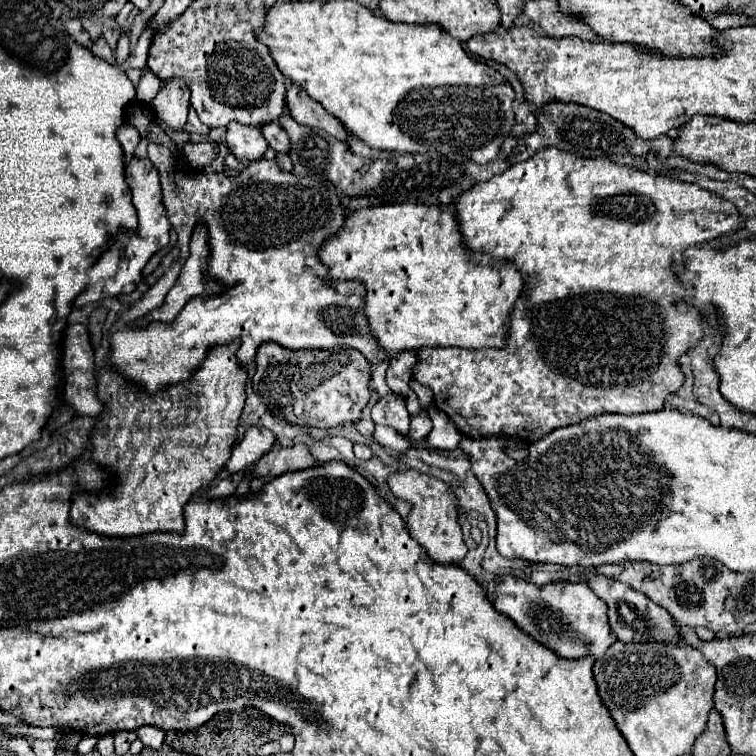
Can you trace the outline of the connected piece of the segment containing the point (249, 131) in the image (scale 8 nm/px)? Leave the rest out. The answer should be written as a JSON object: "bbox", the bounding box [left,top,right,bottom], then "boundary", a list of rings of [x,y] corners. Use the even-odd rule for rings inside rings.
{"bbox":[227,123,269,161],"boundary":[[[241,123],[227,125],[227,145],[239,161],[257,161],[269,147],[259,127],[249,127]]]}

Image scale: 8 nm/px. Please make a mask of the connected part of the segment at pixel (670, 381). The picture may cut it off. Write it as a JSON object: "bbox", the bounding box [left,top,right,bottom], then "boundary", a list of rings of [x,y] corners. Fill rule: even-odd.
{"bbox":[413,147,743,445],"boundary":[[[555,147],[541,149],[537,155],[527,159],[525,163],[517,163],[509,167],[505,173],[475,185],[471,191],[463,193],[455,201],[455,215],[461,225],[461,233],[465,237],[467,247],[471,251],[487,251],[489,255],[497,259],[509,259],[513,261],[519,271],[523,273],[527,285],[527,293],[523,293],[511,315],[511,335],[505,349],[457,349],[457,347],[425,347],[419,351],[419,361],[413,371],[413,379],[427,385],[435,393],[433,407],[443,411],[461,431],[461,435],[471,439],[483,439],[483,437],[507,437],[515,439],[523,445],[531,445],[539,441],[543,435],[577,425],[583,419],[601,415],[601,413],[623,413],[623,415],[637,415],[637,413],[651,413],[657,409],[663,409],[669,395],[673,395],[683,383],[685,375],[679,367],[679,357],[687,355],[689,349],[693,349],[705,335],[705,321],[701,309],[695,309],[687,303],[687,287],[677,279],[671,265],[679,253],[683,253],[689,247],[695,247],[703,241],[711,241],[717,237],[723,237],[731,231],[737,231],[743,227],[743,217],[735,209],[735,205],[723,197],[717,197],[709,193],[707,189],[701,189],[693,183],[675,181],[671,177],[661,175],[649,175],[645,171],[637,171],[633,167],[625,167],[619,163],[609,163],[607,159],[583,159],[575,157],[565,151],[557,151]]]}

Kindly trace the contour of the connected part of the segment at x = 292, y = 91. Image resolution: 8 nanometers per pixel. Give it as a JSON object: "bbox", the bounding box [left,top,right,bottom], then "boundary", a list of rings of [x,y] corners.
{"bbox":[287,85,349,141],"boundary":[[[291,85],[289,91],[287,91],[287,109],[289,109],[291,117],[301,125],[323,129],[329,135],[337,137],[339,141],[347,141],[347,137],[349,137],[347,129],[341,125],[341,121],[337,117],[333,117],[331,113],[327,113],[321,107],[321,103],[311,99],[297,85]]]}

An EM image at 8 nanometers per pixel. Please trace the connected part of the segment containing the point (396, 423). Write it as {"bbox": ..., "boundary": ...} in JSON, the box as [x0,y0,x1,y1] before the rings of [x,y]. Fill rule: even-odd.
{"bbox":[373,393,409,437],"boundary":[[[391,393],[387,397],[381,397],[373,407],[373,421],[377,425],[393,427],[399,435],[407,437],[407,425],[409,425],[409,413],[405,409],[405,399],[397,393]]]}

